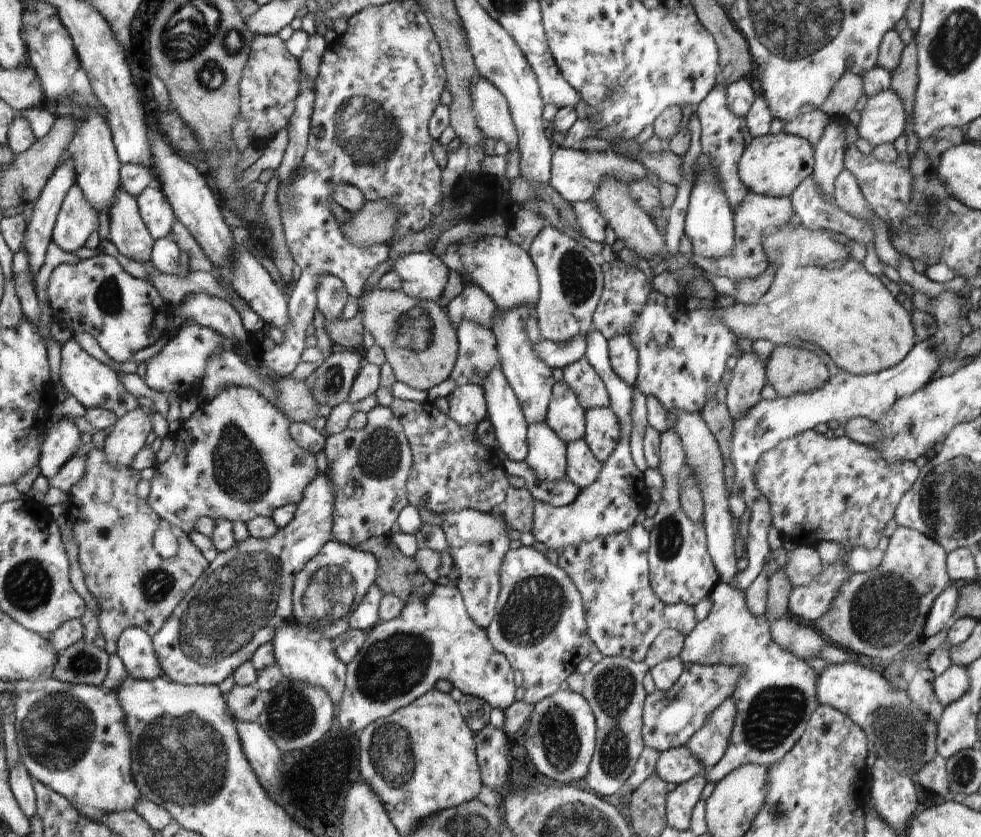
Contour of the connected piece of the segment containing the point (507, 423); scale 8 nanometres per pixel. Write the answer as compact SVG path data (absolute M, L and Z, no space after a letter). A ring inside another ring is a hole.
M500 368L492 372L481 386L485 392L487 402L487 419L492 423L498 447L504 451L510 460L522 462L527 458L530 445L527 443L527 431L529 426L524 416L522 405L514 394L510 383Z

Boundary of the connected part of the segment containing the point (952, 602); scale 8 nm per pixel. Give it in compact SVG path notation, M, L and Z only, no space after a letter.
M947 586L935 598L930 610L927 612L924 625L924 637L938 634L942 628L948 628L950 618L954 614L959 597L959 590L956 586Z

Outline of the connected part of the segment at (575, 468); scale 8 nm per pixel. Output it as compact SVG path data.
M585 439L567 444L567 476L580 489L588 488L602 474L603 464L596 458Z

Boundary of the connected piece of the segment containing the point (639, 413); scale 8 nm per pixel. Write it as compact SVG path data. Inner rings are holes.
M635 388L634 403L632 403L632 436L631 447L632 456L635 457L635 463L638 465L640 472L644 472L649 466L646 464L643 453L643 438L646 427L649 425L647 421L646 396L638 388Z

